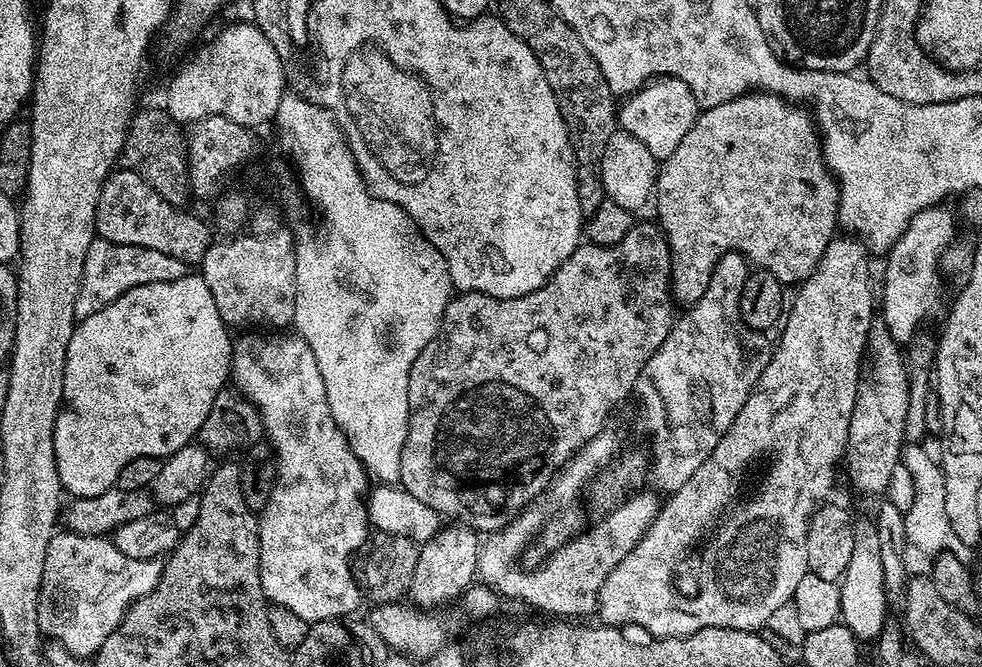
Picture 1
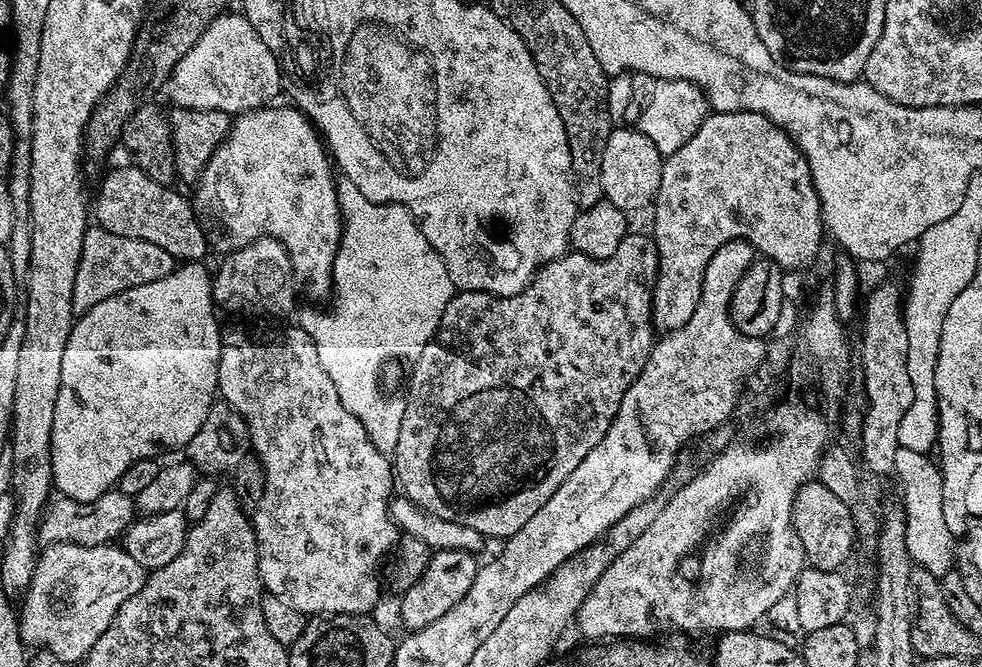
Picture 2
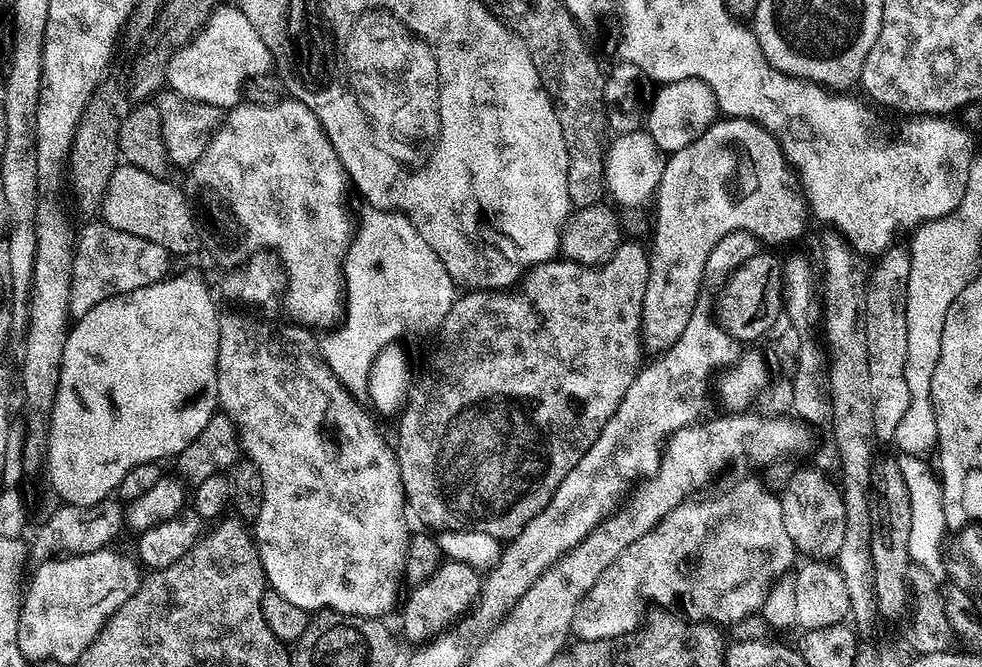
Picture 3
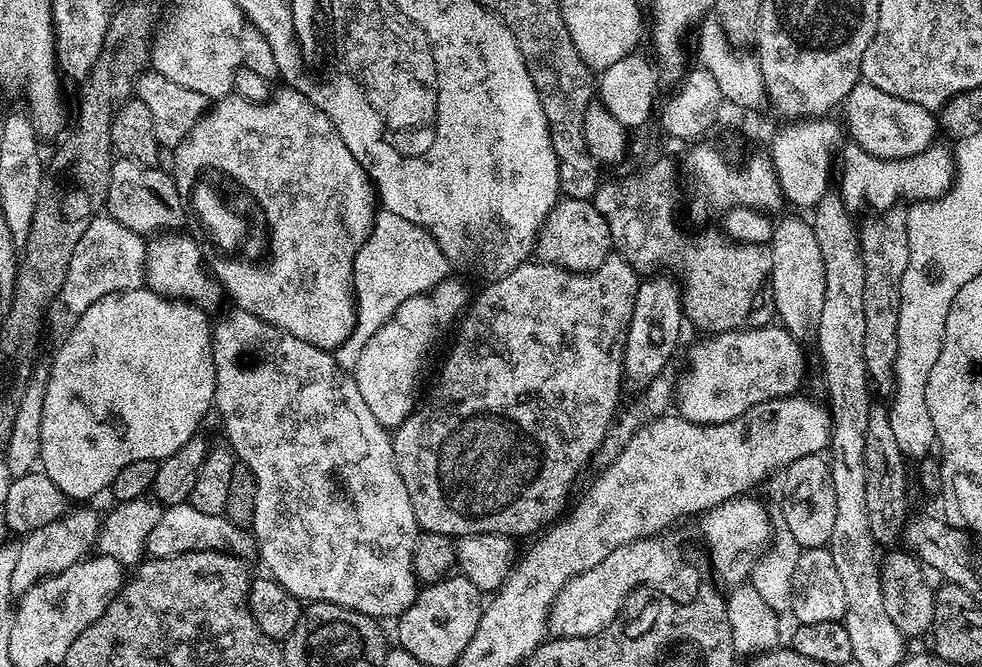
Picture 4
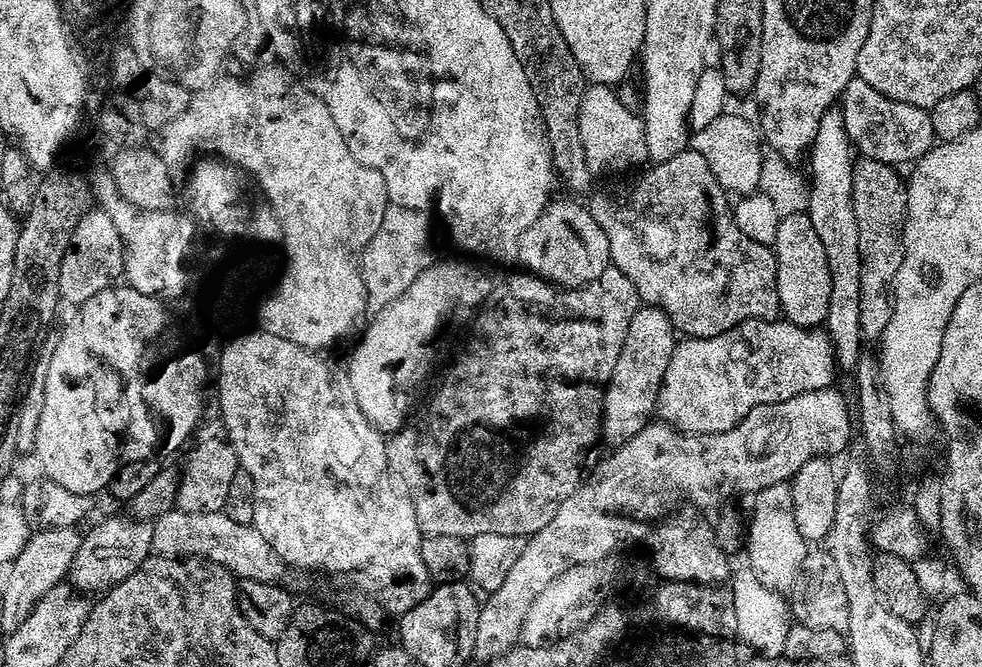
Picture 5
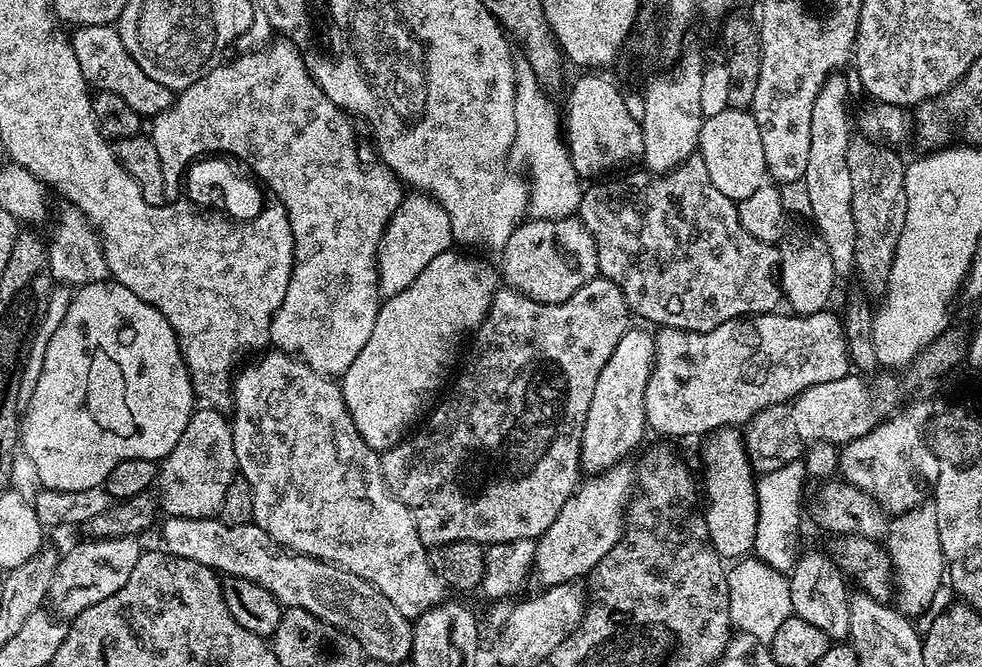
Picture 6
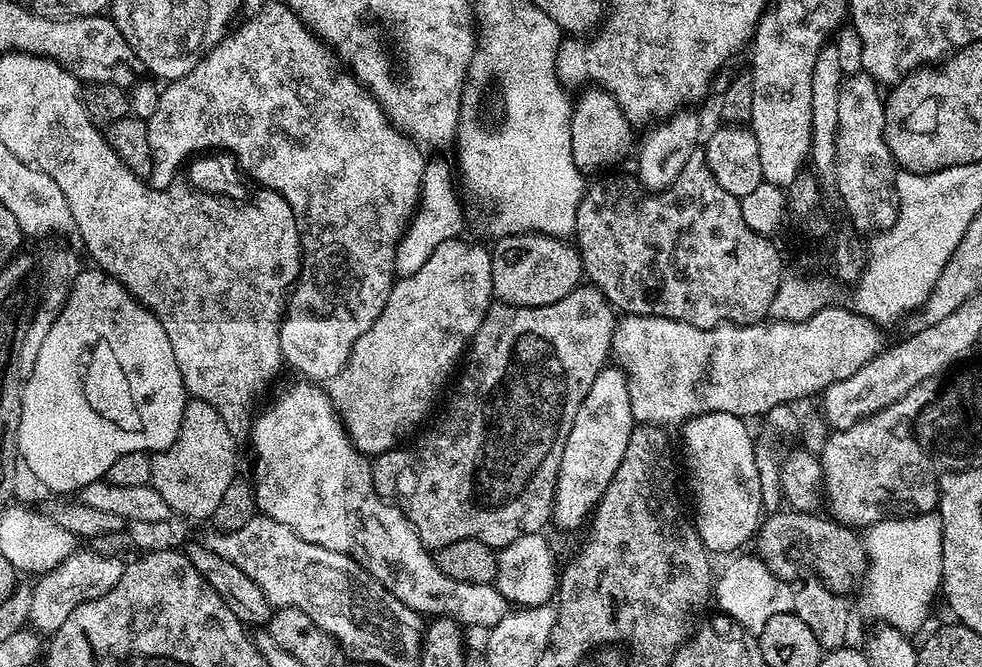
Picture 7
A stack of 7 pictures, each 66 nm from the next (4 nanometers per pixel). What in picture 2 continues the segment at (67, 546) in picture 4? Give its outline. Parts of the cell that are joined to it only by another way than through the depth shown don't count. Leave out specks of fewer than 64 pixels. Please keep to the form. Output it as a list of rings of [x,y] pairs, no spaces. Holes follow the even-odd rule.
[[[119,490],[102,494],[102,498],[94,498],[94,502],[56,498],[49,503],[38,525],[38,540],[44,546],[49,544],[77,544],[78,546],[110,544],[117,538],[123,537],[136,515],[133,497],[122,494]]]

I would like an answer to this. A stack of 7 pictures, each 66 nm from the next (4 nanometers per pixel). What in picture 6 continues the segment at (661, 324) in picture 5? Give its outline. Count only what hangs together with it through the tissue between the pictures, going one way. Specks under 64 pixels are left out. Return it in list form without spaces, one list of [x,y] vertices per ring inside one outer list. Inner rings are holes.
[[[630,326],[618,338],[618,346],[614,346],[614,354],[610,354],[610,362],[602,366],[602,374],[598,374],[598,382],[594,382],[594,398],[590,398],[590,410],[586,410],[586,426],[582,430],[582,446],[580,447],[580,466],[585,473],[599,474],[605,468],[612,468],[625,459],[627,452],[632,451],[646,433],[644,419],[644,399],[646,386],[652,377],[652,363],[656,357],[656,337],[647,327]]]

